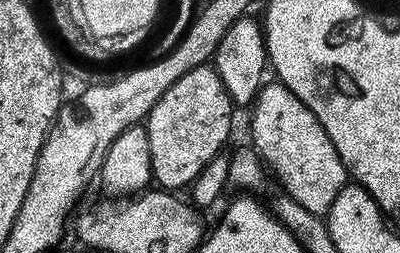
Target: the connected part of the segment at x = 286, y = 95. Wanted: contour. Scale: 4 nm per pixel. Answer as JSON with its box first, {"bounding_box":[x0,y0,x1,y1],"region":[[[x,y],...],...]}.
{"bounding_box":[251,81,347,215],"region":[[[269,81],[262,85],[257,92],[257,97],[251,103],[251,111],[253,110],[252,149],[256,150],[257,157],[272,173],[273,170],[277,173],[277,178],[281,181],[280,189],[289,194],[291,200],[295,200],[295,204],[307,208],[307,212],[312,214],[328,215],[331,204],[335,204],[335,196],[339,196],[339,192],[347,184],[343,160],[339,160],[339,152],[335,152],[335,144],[331,144],[331,136],[323,132],[323,124],[319,124],[315,112],[311,112],[311,108],[307,108],[307,104],[303,104],[303,100],[299,100],[299,96],[295,96],[295,92],[291,92],[282,82]]]}

